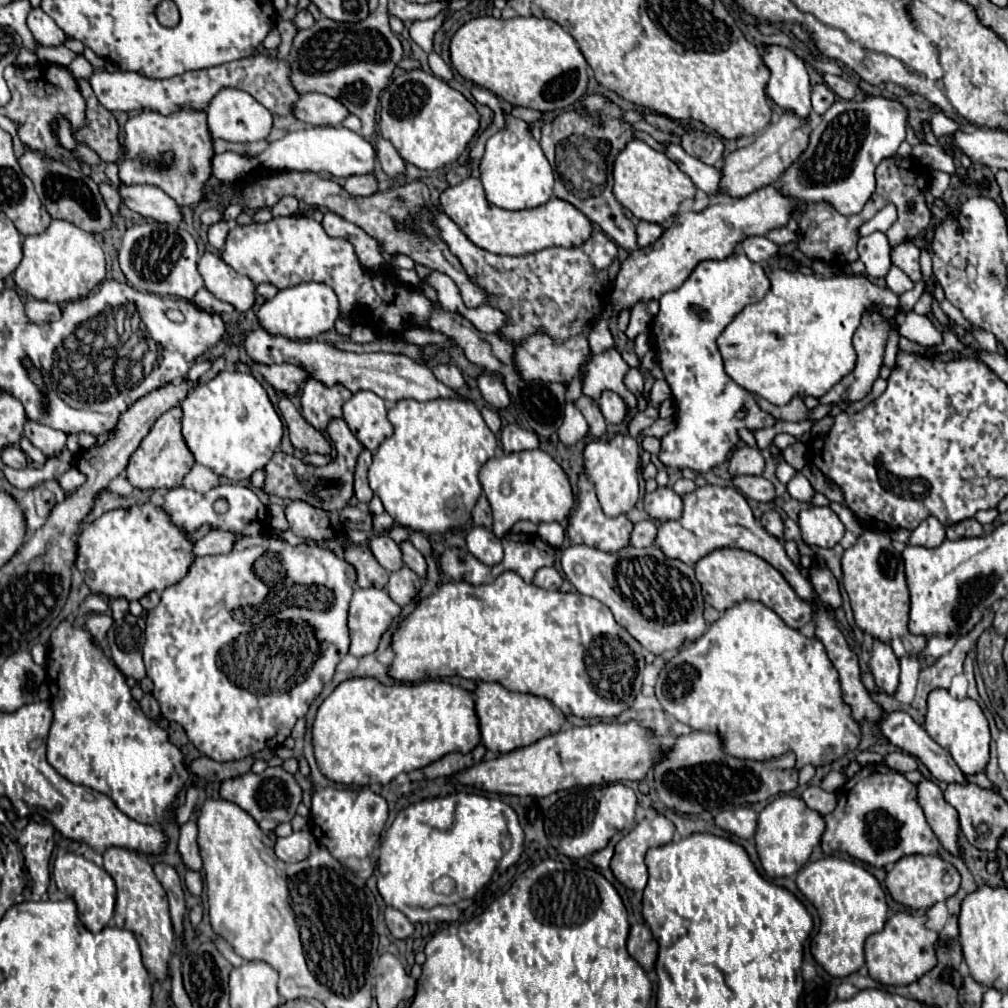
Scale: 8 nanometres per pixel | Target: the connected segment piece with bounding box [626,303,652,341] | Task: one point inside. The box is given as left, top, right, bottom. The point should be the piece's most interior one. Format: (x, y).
(639, 320)

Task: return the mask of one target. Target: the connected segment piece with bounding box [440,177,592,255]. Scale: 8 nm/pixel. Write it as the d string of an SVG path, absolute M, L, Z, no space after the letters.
M468 177L462 183L448 187L440 195L440 205L442 205L442 211L460 225L464 235L474 245L500 255L530 255L548 247L570 249L570 247L582 245L592 233L592 221L568 201L554 197L548 203L538 205L534 209L506 211L486 201L484 187L480 179L474 179L474 177Z

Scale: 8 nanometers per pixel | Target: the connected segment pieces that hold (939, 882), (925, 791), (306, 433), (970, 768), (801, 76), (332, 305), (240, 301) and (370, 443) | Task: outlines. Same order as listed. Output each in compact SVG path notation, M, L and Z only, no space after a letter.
M910 855L902 857L894 863L894 867L886 875L886 889L890 891L892 899L912 911L926 911L938 901L946 901L952 897L960 887L960 875L958 871L940 859L938 855Z
M928 781L928 785L918 785L918 799L920 799L924 815L932 827L934 835L942 843L942 847L950 855L962 857L962 847L958 841L958 833L960 833L958 811L944 801L942 789L934 781Z
M282 397L278 407L284 415L294 449L298 449L302 453L320 453L320 455L332 453L330 441L302 417L302 413L298 411L298 407L292 403L290 397Z
M934 689L928 695L928 711L926 711L924 729L940 747L944 747L954 757L954 761L966 775L976 775L986 769L990 759L990 729L976 701L968 697L954 699L946 689Z
M768 45L762 51L764 63L772 77L768 81L768 97L784 111L794 113L802 121L810 121L810 77L804 61L800 61L790 49Z
M302 283L296 287L282 289L272 299L266 299L260 305L256 317L260 327L266 329L270 335L306 341L332 329L334 321L338 319L338 299L334 291L324 283Z
M204 251L198 261L198 271L212 295L232 303L238 311L246 311L252 307L256 295L254 283L230 269L230 265L226 265L220 255Z
M358 391L344 403L344 421L356 439L372 453L392 433L386 403L372 391Z

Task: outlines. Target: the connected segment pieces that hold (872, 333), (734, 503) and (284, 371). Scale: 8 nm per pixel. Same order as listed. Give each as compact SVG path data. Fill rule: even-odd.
M874 305L872 313L864 315L862 325L858 327L858 331L854 335L854 347L856 347L856 353L858 353L858 361L856 361L854 371L848 373L840 383L836 383L826 395L822 395L818 399L820 405L854 403L854 401L864 399L870 393L872 383L878 379L878 373L880 373L880 367L882 367L882 357L884 357L884 347L886 347L886 339L888 339L888 329L890 329L888 321L884 321L882 317L878 317L878 305Z
M706 485L706 487L700 487L700 489L692 491L690 495L686 495L682 517L678 521L662 523L662 527L658 529L656 545L666 553L666 557L680 559L686 565L694 565L698 559L712 553L714 549L722 549L722 547L744 549L744 551L750 551L750 553L762 557L774 569L778 569L784 575L784 579L790 583L790 587L802 599L814 601L814 597L816 597L810 581L800 575L796 565L786 555L784 545L776 537L766 533L766 529L762 529L762 525L754 519L752 509L746 503L746 497L742 493L738 493L736 489L730 489L730 487Z
M236 363L238 371L246 371L246 373L260 373L276 391L282 391L284 395L294 395L298 391L298 387L308 379L306 369L298 367L298 365L290 365L290 363L282 363L282 365L260 365L254 363L252 367L246 363Z

